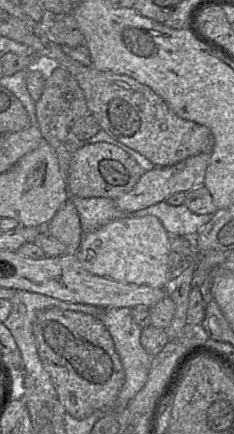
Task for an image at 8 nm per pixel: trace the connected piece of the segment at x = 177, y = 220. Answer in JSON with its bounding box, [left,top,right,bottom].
[127,201,213,237]

